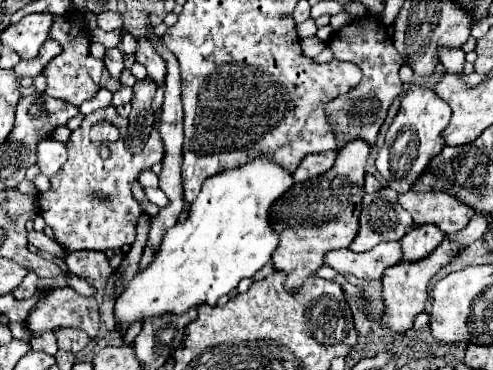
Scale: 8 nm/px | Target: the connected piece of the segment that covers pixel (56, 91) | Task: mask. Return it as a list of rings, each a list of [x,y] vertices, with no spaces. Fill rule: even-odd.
[[[53,16],[53,26],[49,30],[49,38],[57,40],[63,48],[63,52],[59,56],[55,56],[43,70],[43,76],[47,78],[47,96],[51,98],[59,98],[59,100],[65,100],[73,106],[81,106],[85,100],[91,100],[99,88],[95,86],[95,82],[91,80],[91,76],[87,74],[87,68],[85,68],[85,58],[89,56],[89,44],[91,44],[91,32],[87,28],[87,22],[85,20],[67,20],[65,16]],[[73,26],[79,26],[79,32],[75,38],[69,38],[69,32]]]

